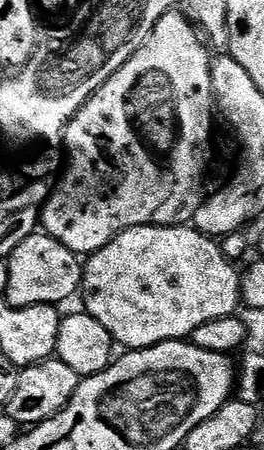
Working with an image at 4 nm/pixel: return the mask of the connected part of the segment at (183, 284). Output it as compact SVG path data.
M190 225L131 226L86 259L81 290L87 293L86 313L105 324L118 345L120 342L127 350L144 350L158 342L190 339L201 324L232 317L241 306L241 274L235 270L236 263L224 256L215 238Z

